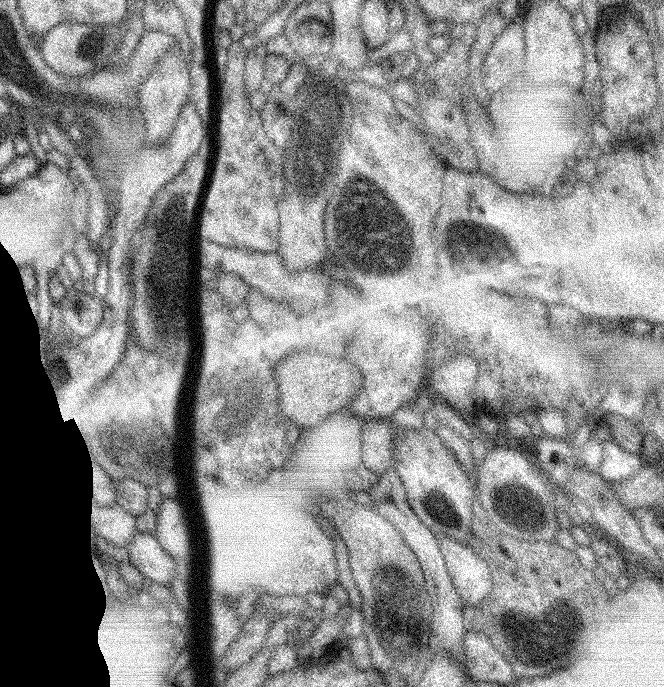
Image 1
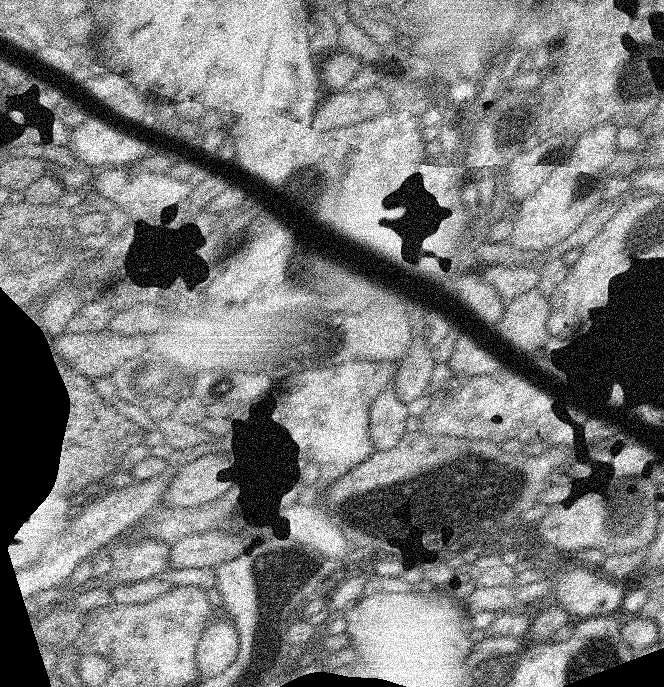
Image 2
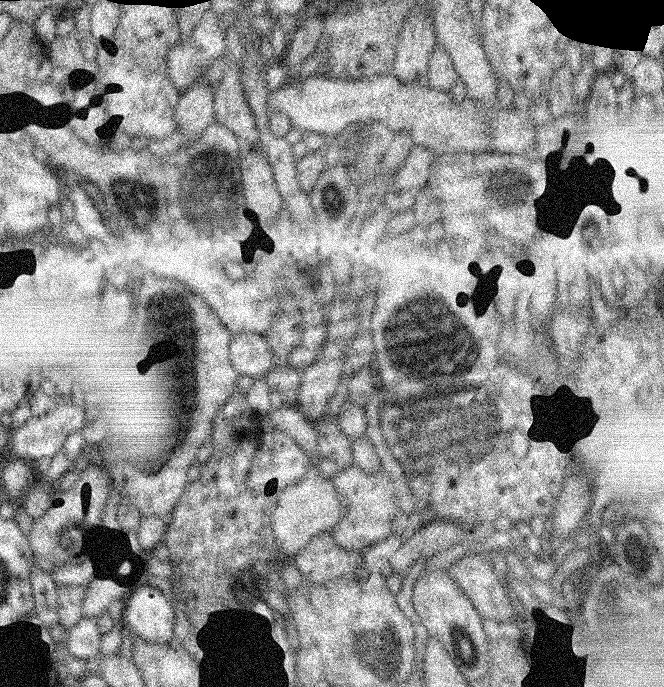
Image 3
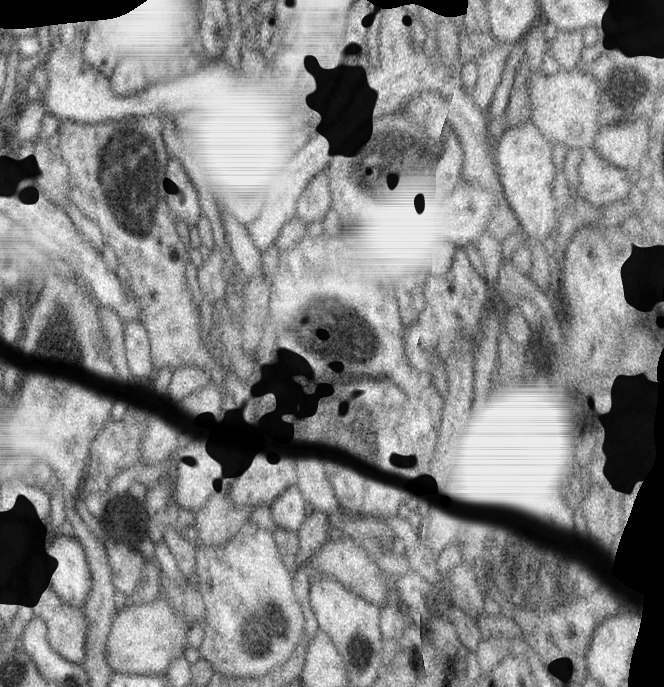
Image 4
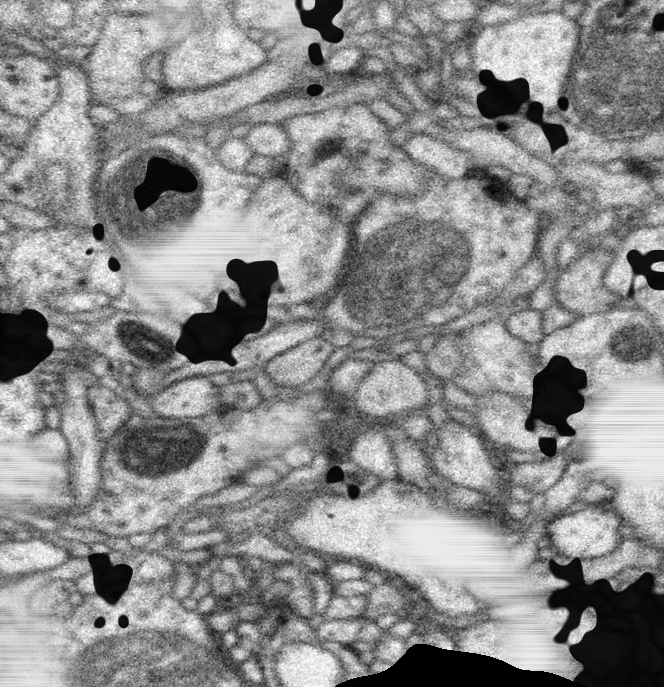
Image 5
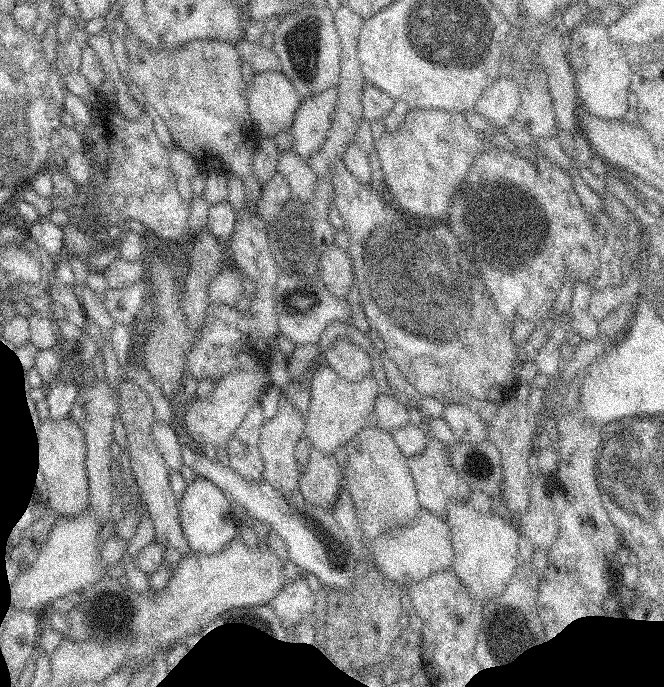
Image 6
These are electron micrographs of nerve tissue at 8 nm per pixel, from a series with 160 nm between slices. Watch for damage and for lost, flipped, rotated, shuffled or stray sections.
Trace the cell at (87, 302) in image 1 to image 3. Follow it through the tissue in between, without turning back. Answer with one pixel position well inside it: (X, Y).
(39, 438)

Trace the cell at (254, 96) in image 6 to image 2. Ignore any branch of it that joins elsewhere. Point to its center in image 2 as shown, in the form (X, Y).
(208, 478)

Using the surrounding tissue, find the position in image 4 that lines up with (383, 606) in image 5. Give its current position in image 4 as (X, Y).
(2, 371)

